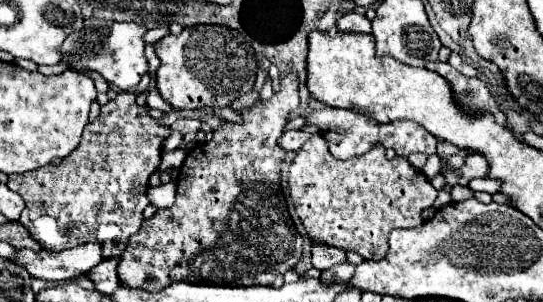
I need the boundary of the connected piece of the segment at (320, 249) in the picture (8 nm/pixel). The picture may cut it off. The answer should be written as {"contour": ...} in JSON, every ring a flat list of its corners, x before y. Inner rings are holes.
{"contour":[[313,243,313,267,325,271,337,263,345,261,345,251,339,251,339,247,327,247,327,245,319,245]]}

